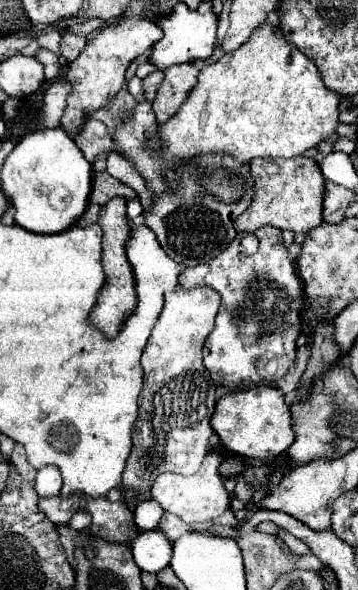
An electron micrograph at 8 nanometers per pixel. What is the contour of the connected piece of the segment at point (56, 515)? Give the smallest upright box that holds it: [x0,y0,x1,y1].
[37,495,79,525]

